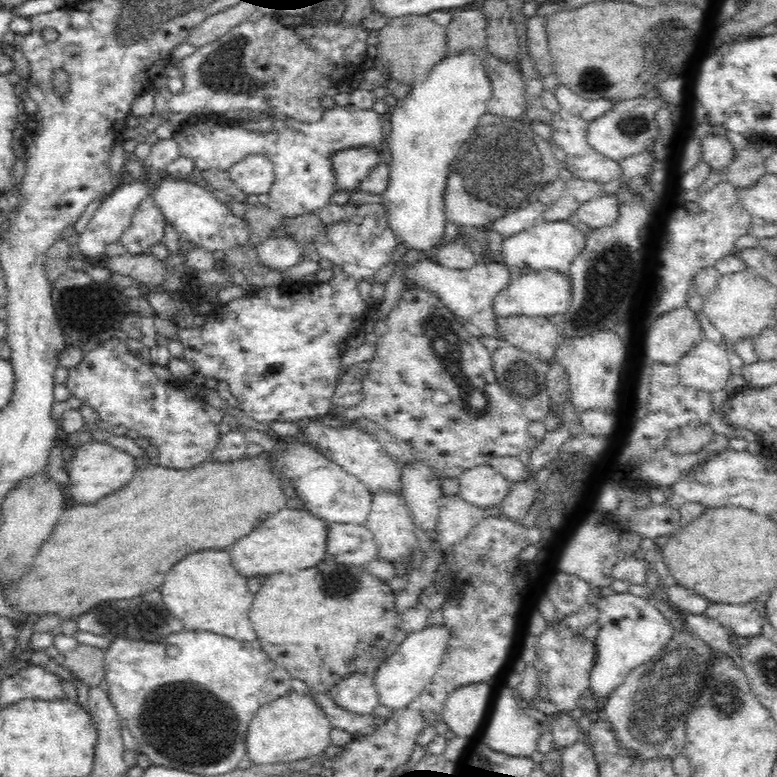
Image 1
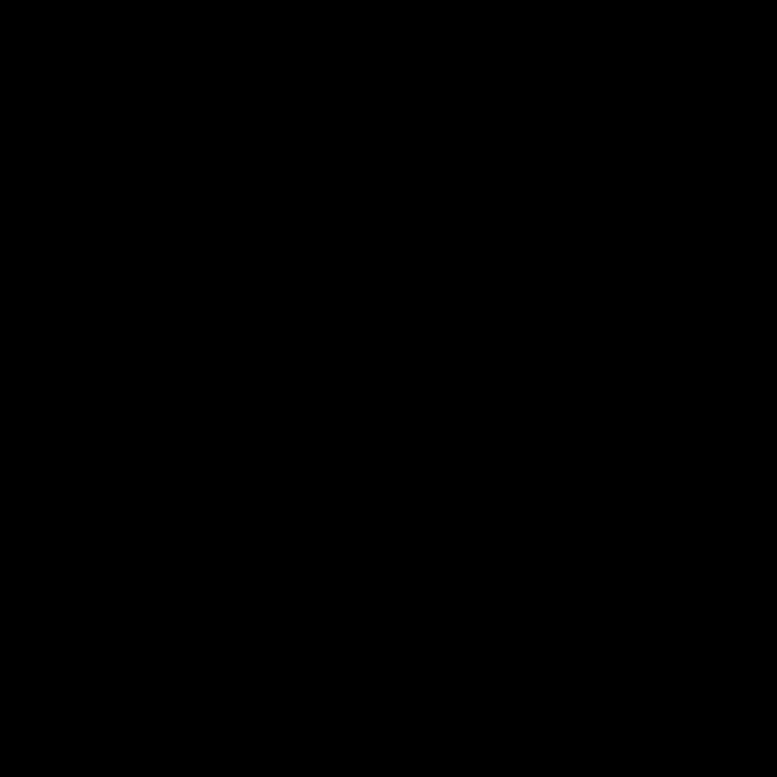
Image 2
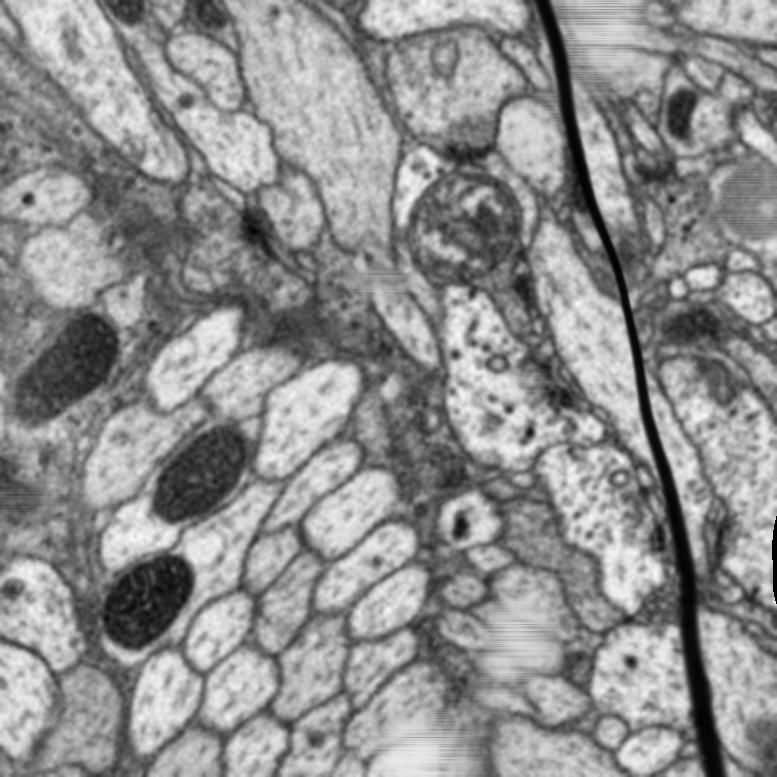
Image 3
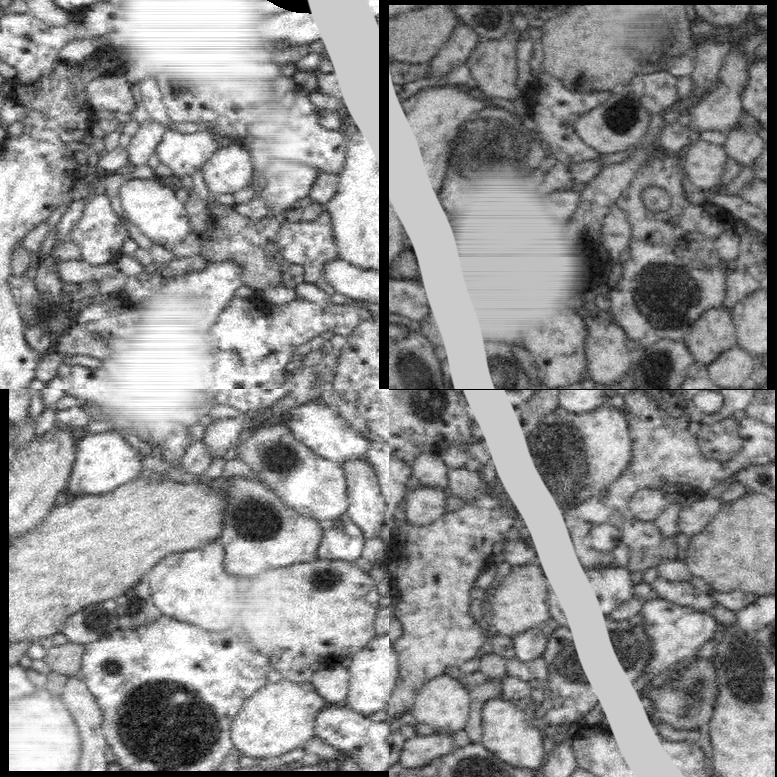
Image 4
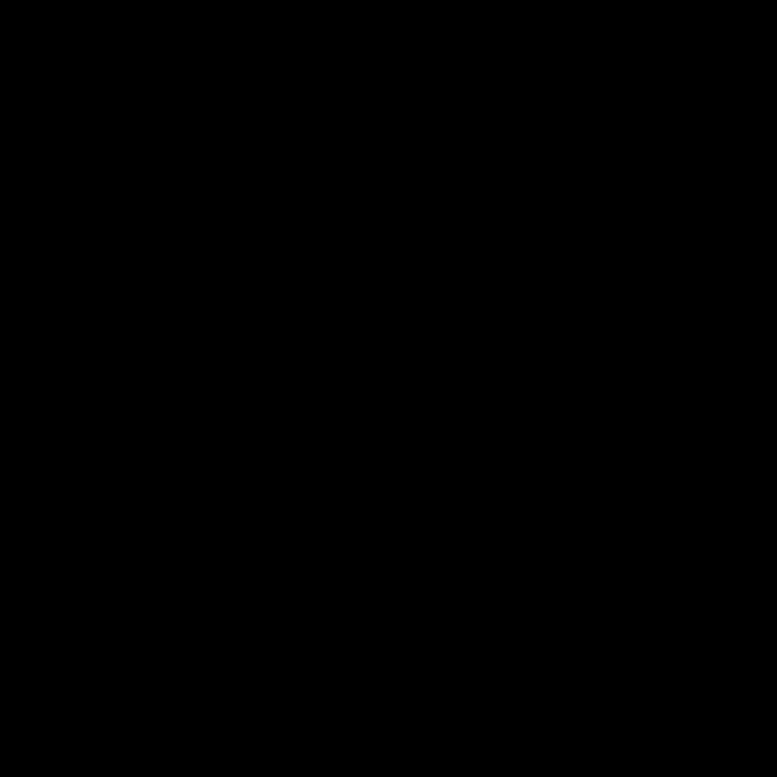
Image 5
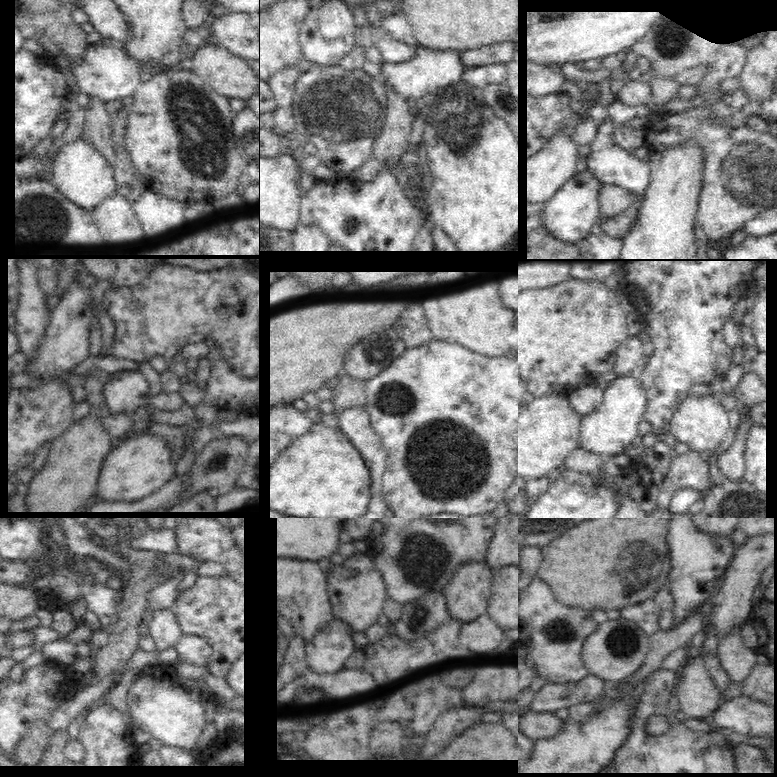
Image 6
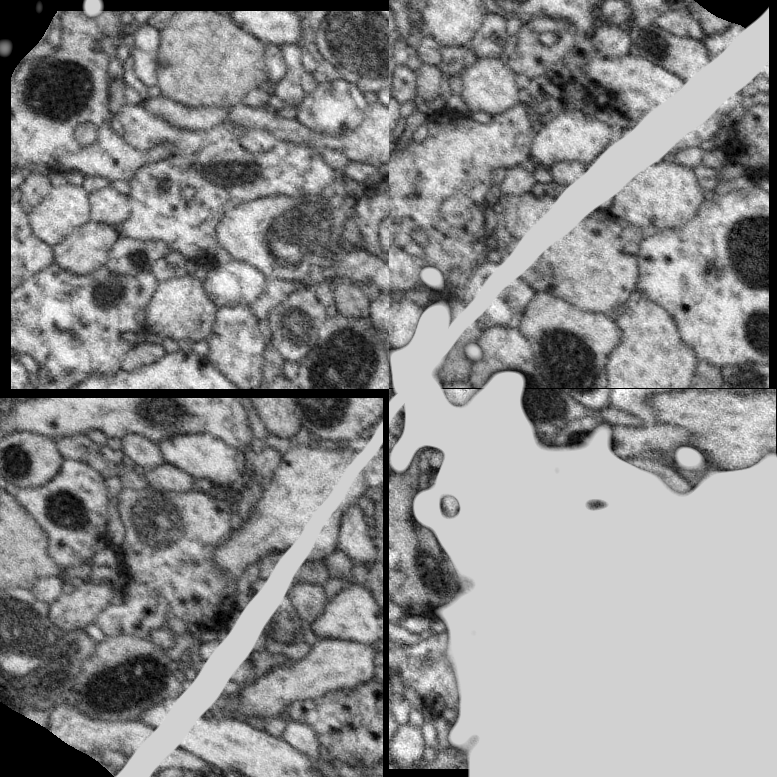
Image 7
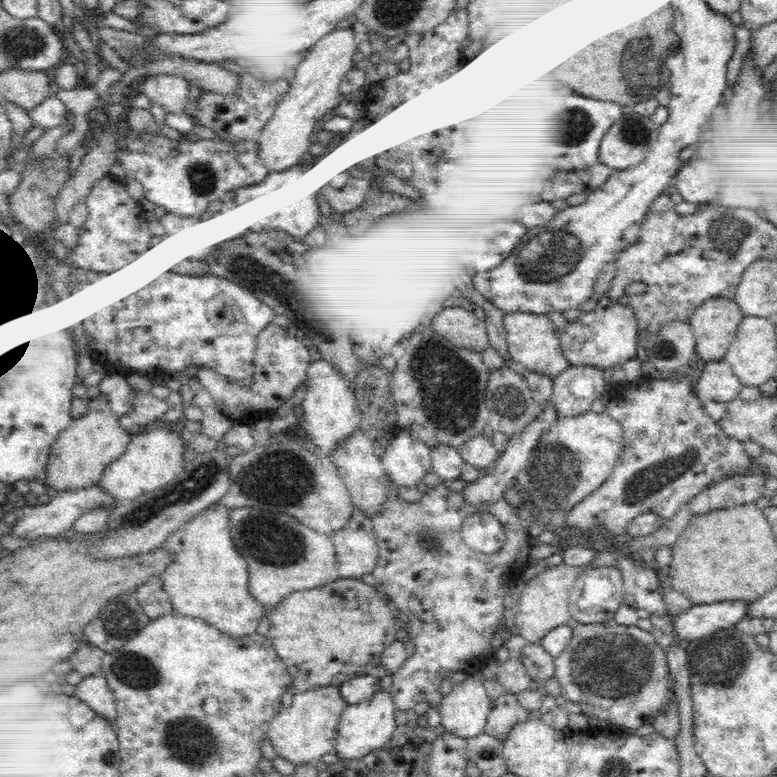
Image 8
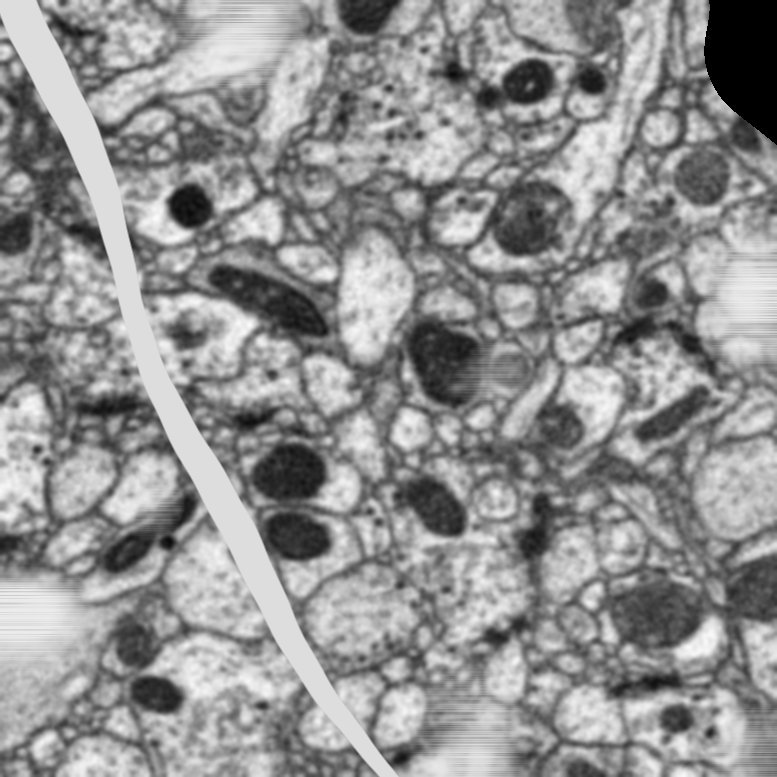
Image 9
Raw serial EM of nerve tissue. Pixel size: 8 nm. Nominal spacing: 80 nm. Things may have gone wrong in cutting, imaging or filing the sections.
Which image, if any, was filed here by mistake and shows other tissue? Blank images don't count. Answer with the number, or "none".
3

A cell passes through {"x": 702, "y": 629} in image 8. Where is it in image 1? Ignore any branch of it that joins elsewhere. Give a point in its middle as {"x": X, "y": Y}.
{"x": 633, "y": 632}

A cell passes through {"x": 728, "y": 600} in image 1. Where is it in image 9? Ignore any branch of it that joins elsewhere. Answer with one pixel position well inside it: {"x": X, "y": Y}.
{"x": 743, "y": 487}

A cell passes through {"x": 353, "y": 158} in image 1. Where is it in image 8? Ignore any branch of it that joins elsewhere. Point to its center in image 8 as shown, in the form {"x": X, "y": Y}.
{"x": 294, "y": 210}

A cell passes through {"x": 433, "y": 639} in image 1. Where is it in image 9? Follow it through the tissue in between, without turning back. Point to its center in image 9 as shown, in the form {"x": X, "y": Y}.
{"x": 403, "y": 711}

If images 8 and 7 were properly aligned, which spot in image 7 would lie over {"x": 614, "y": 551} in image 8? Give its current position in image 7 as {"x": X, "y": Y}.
{"x": 294, "y": 135}

